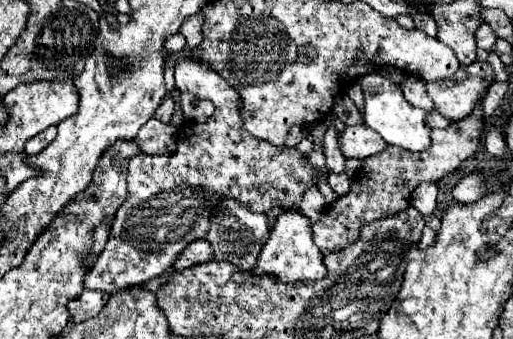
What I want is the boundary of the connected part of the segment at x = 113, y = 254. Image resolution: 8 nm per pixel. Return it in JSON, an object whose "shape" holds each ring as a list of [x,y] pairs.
{"shape":[[[179,61],[179,65],[175,65],[175,85],[179,91],[193,93],[201,99],[213,101],[215,113],[203,125],[181,125],[177,133],[175,153],[171,155],[137,153],[135,157],[131,157],[127,169],[129,197],[115,213],[111,237],[103,253],[99,255],[99,259],[93,263],[93,267],[87,271],[87,277],[83,279],[85,289],[117,293],[121,289],[141,285],[165,273],[191,241],[205,237],[211,211],[215,209],[219,197],[233,197],[241,205],[257,213],[267,213],[271,207],[289,209],[291,205],[299,205],[305,189],[311,185],[311,179],[317,177],[309,159],[301,155],[295,147],[275,147],[247,133],[241,119],[241,111],[237,109],[239,95],[223,81],[223,77],[219,77],[207,65],[195,65],[195,61]]]}

